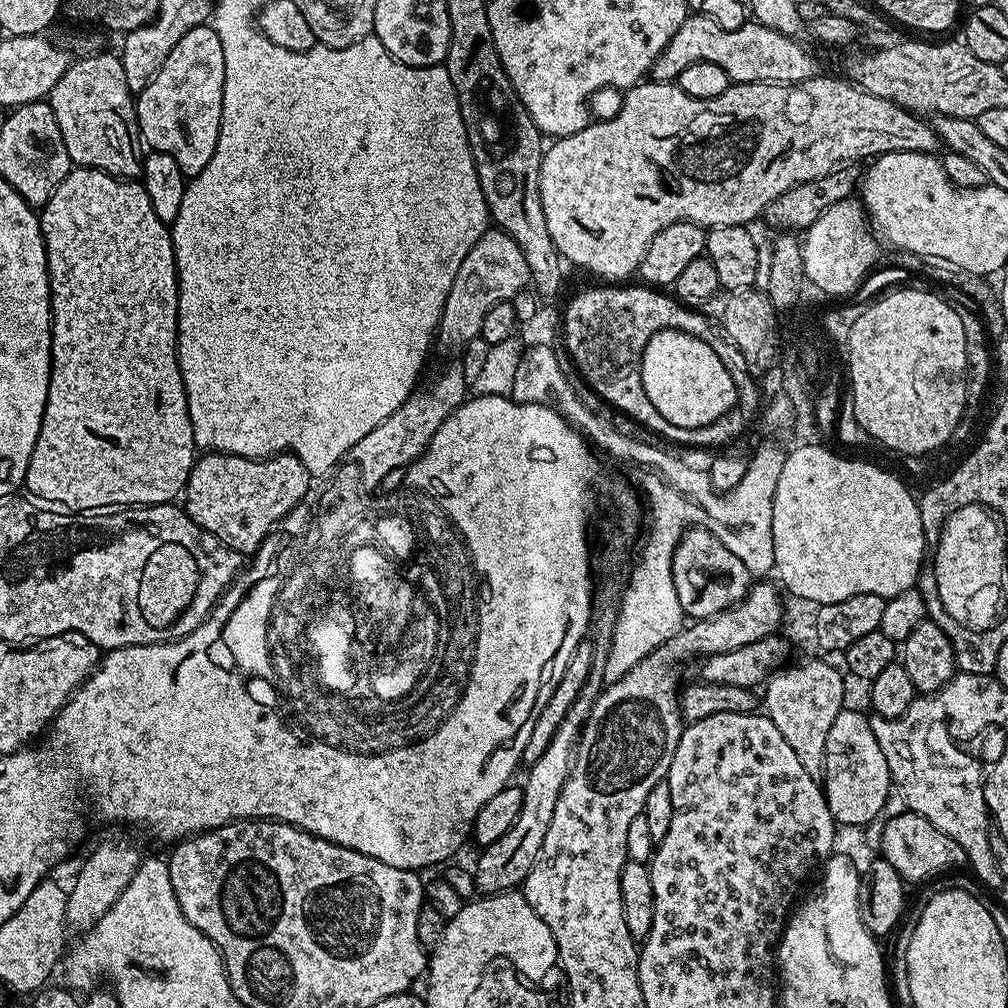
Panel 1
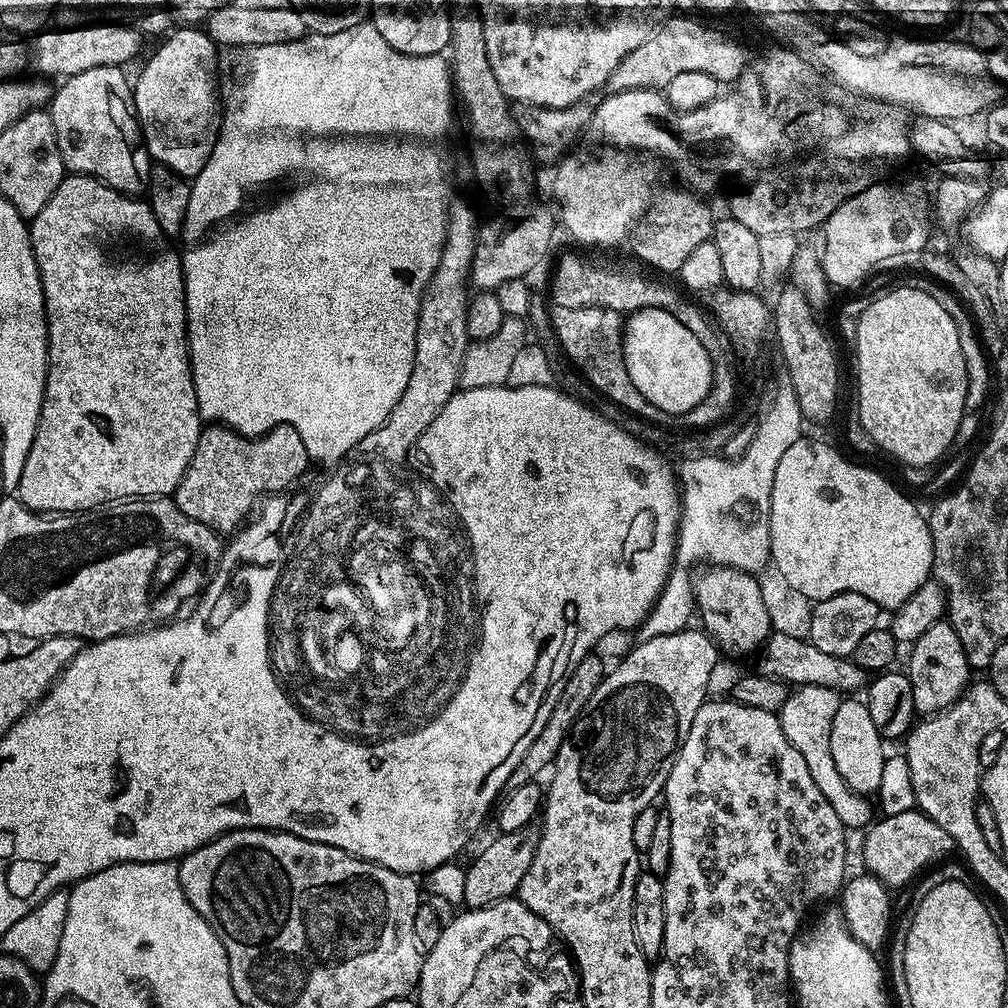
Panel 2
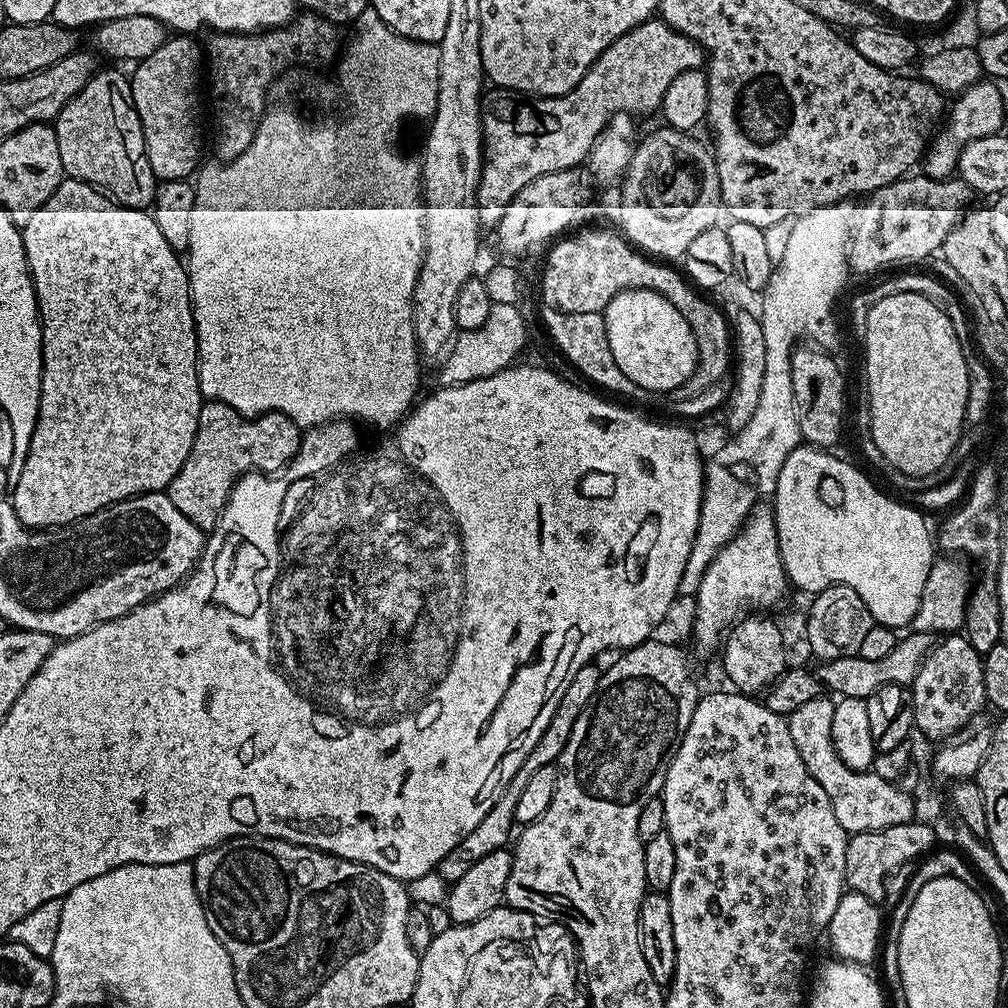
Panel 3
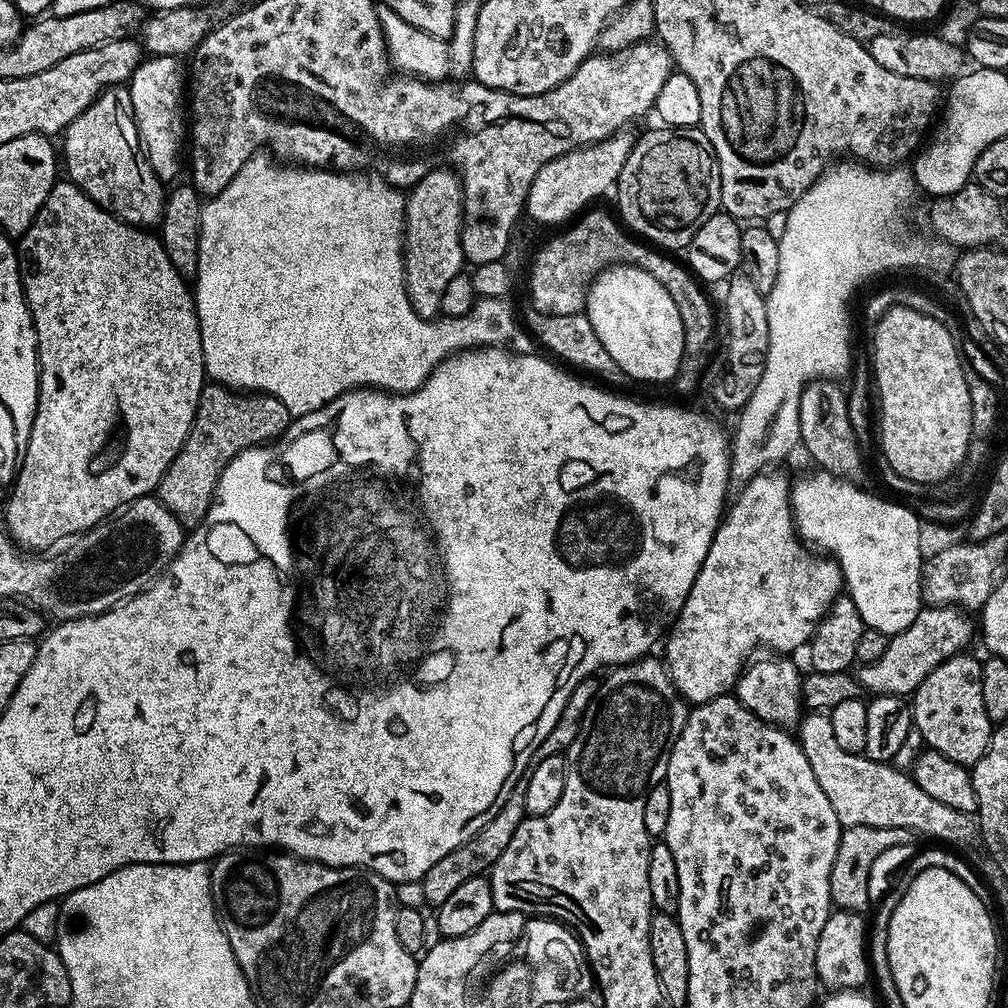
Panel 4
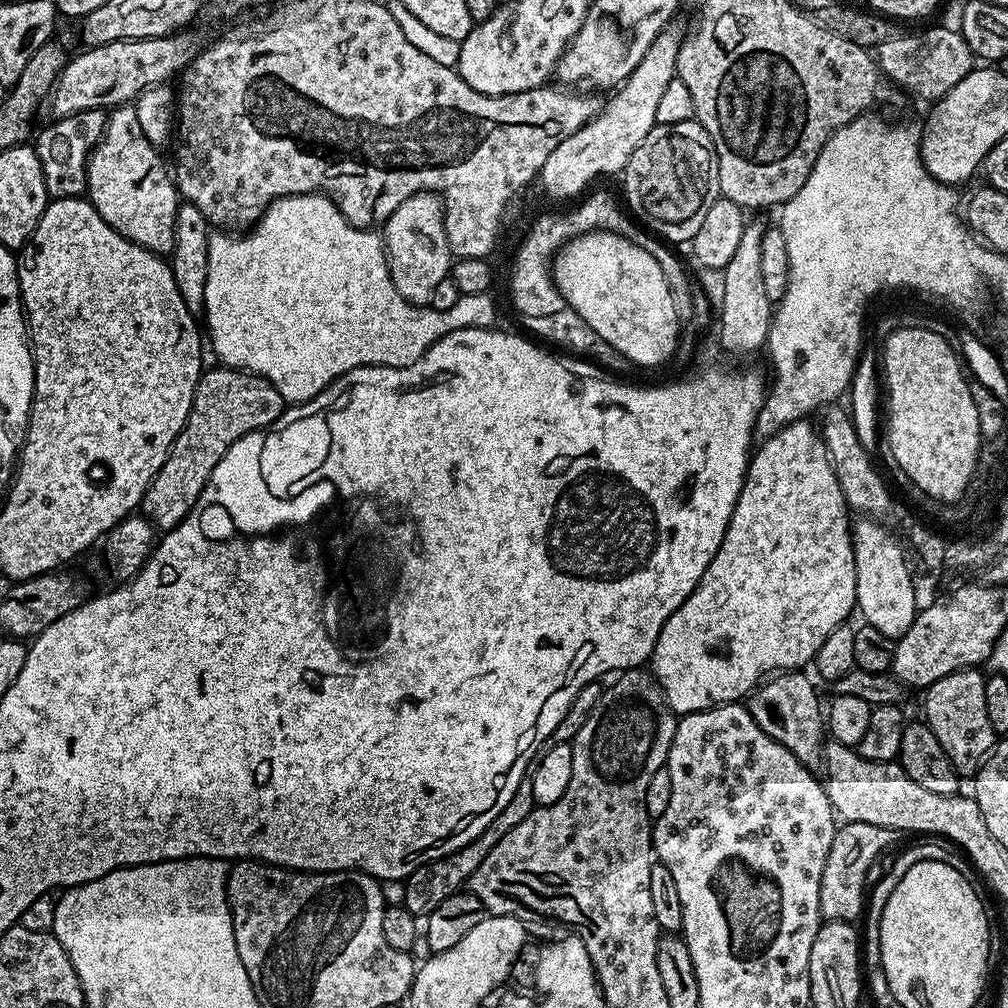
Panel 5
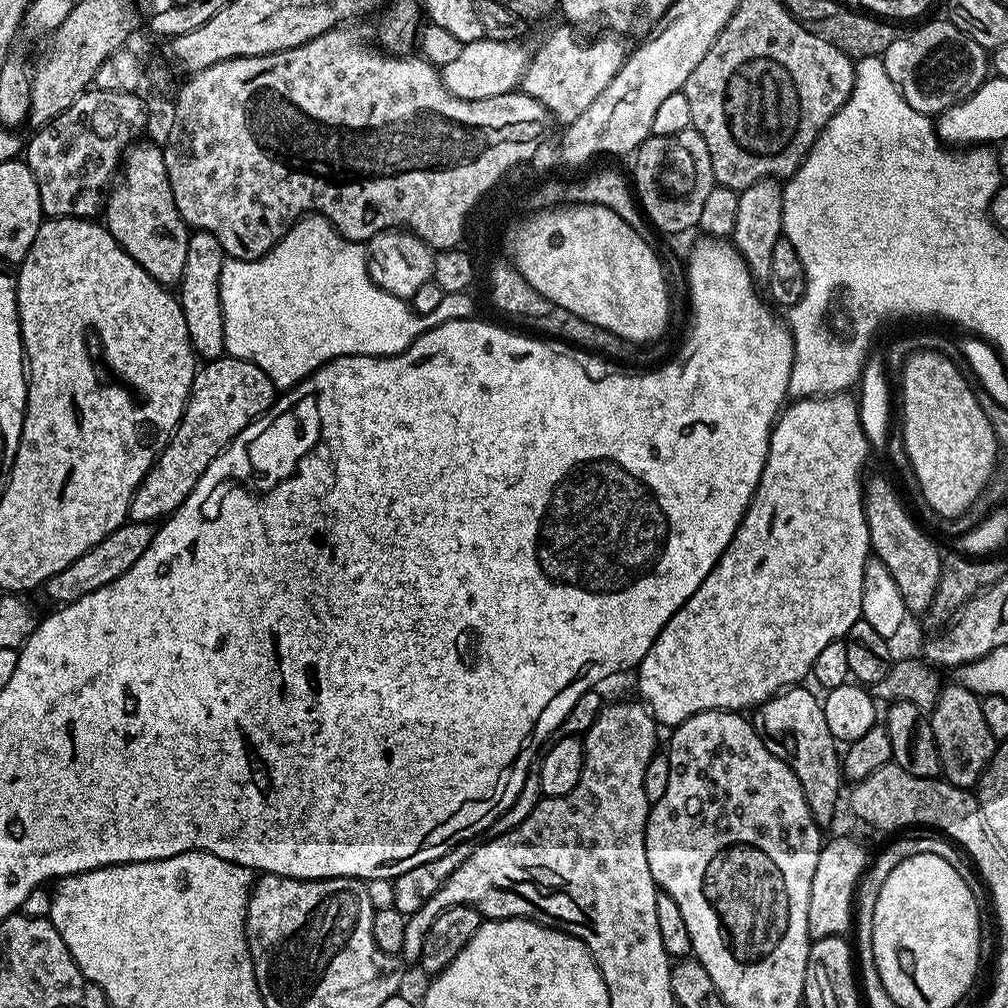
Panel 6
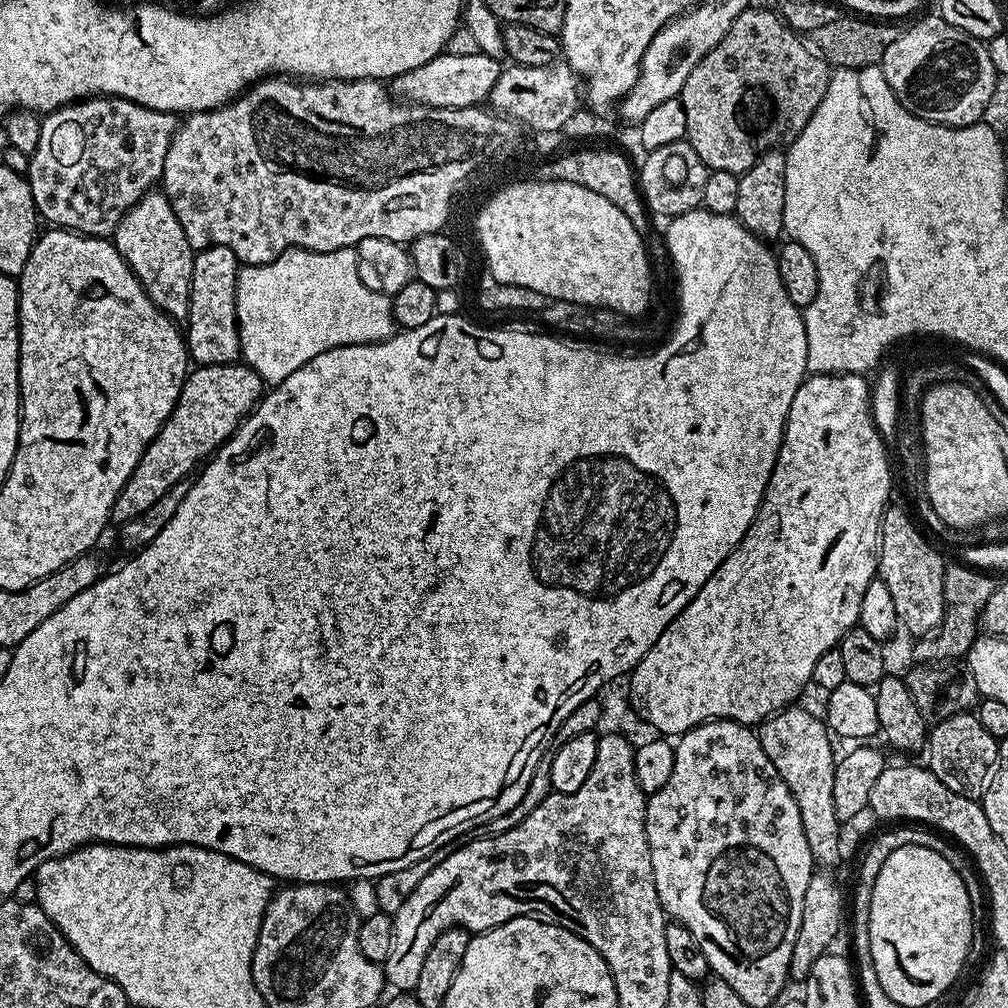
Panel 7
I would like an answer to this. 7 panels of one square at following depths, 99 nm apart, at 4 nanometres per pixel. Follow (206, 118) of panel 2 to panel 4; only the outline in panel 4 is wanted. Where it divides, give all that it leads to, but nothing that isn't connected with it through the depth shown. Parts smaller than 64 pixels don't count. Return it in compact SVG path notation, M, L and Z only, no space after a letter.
M179 55L155 56L143 59L126 85L140 146L144 157L161 182L175 181L180 172L180 155L185 155L190 124L186 119L186 64Z

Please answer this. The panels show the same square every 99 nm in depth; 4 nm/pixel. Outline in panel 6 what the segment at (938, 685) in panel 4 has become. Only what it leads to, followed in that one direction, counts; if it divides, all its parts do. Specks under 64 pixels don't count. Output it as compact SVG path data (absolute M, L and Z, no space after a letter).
M960 682L949 688L941 687L930 712L930 723L943 779L959 788L975 789L998 747L998 741L992 737L986 721L982 719L980 696Z

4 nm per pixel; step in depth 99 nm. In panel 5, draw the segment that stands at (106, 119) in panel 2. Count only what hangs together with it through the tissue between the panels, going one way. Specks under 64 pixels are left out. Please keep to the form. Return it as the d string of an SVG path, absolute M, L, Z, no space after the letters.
M117 106L111 109L106 120L102 143L88 157L86 196L92 201L100 217L118 234L122 234L130 242L141 244L146 250L168 254L174 246L178 193L170 175L169 165L168 168L164 165L160 155L158 149L142 134L142 126L138 126L135 107Z

